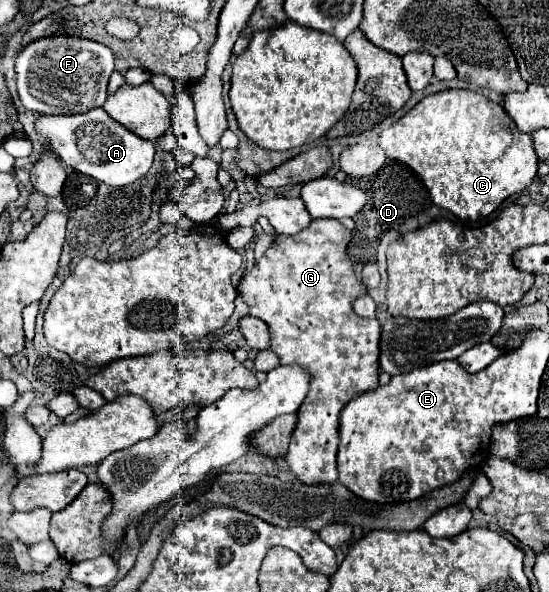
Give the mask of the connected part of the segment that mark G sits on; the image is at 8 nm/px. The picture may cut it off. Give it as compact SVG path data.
M314 219L298 235L276 235L266 253L240 279L236 291L250 309L250 315L268 323L270 351L280 359L280 365L298 365L310 375L310 389L304 405L298 409L298 423L292 433L286 463L292 473L312 483L334 483L338 479L336 451L338 451L338 415L342 407L356 395L376 389L380 377L380 333L378 319L366 319L354 313L352 303L366 295L366 287L356 279L352 261L348 257L348 243L352 233L338 219Z

